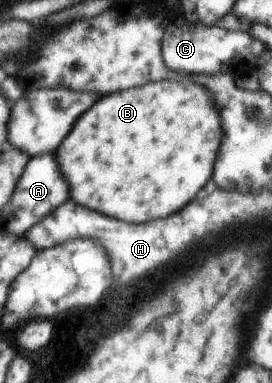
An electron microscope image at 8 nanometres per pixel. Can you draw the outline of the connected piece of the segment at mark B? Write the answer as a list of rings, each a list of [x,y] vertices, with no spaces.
[[[190,79],[155,81],[124,93],[106,95],[104,101],[100,101],[100,105],[96,105],[80,125],[76,125],[76,133],[72,133],[55,154],[58,159],[64,157],[63,176],[68,175],[70,199],[76,205],[126,223],[148,223],[180,211],[210,181],[222,141],[222,129],[218,107],[206,87]]]

